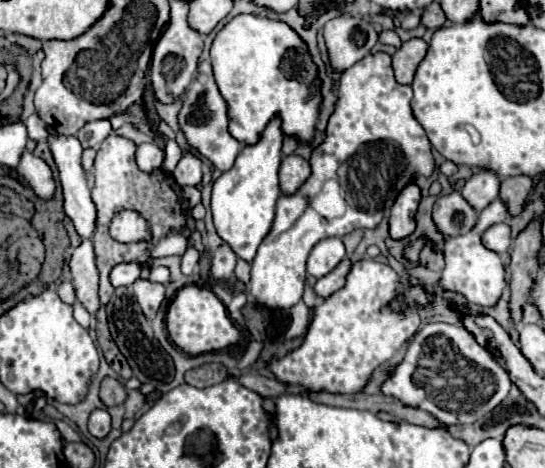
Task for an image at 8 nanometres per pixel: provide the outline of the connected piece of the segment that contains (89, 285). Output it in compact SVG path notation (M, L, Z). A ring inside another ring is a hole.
M83 239L81 245L73 249L69 269L71 269L77 299L85 305L85 309L91 315L95 315L95 311L99 309L99 297L97 297L99 275L97 275L97 269L95 269L93 243L89 239Z

